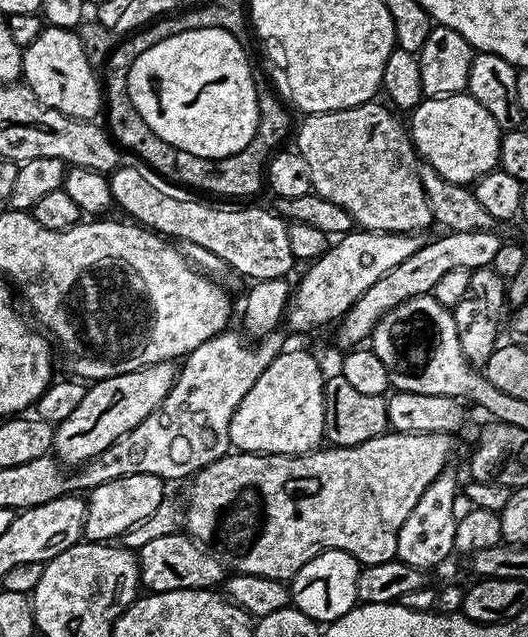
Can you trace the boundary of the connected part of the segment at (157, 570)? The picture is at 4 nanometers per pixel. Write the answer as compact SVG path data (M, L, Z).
M183 532L157 536L150 543L144 544L143 548L138 550L137 555L141 583L152 593L214 589L227 576L224 563L212 551Z

